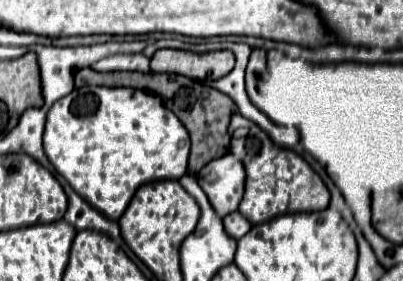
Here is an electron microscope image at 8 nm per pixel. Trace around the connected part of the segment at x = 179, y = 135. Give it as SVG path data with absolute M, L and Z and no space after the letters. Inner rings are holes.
M85 86L57 100L47 112L43 148L55 170L71 184L71 188L93 204L101 214L119 220L139 186L155 180L179 180L187 172L189 134L179 118L163 106L163 102L145 92L131 88Z

